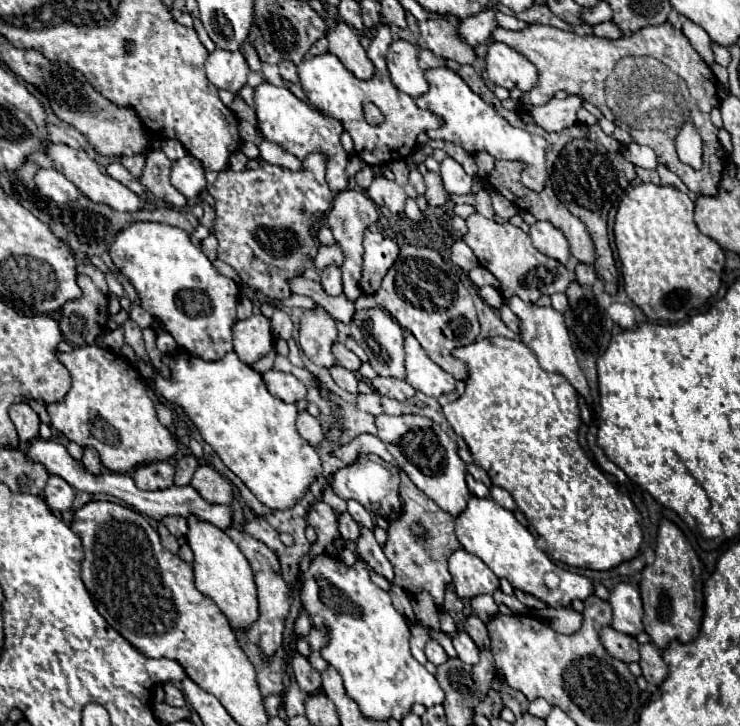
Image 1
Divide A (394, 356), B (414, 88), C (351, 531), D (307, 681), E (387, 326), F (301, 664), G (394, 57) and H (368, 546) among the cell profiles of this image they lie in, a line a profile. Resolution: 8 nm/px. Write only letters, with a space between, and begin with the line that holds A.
A E
B G
C
D F
H

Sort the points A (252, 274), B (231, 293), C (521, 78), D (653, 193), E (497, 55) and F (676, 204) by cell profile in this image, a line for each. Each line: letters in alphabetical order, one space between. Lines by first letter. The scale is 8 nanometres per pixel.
A
B
C E
D F

